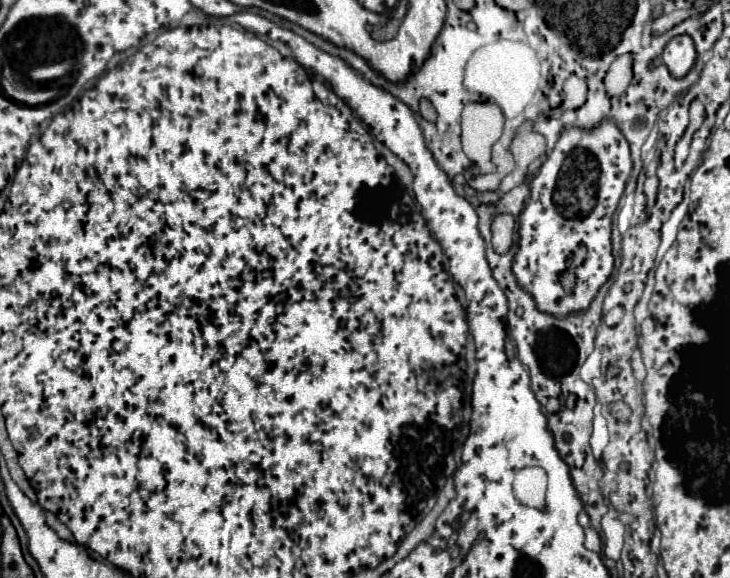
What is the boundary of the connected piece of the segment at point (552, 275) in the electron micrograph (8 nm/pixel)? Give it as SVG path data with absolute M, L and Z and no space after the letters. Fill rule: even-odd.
M603 119L593 129L565 127L553 151L533 175L529 183L531 195L525 199L525 207L517 217L519 241L511 271L519 287L535 299L539 311L555 317L581 313L611 277L611 219L632 167L627 139L623 139L613 119ZM579 243L587 243L589 255L577 269L575 293L565 295L561 273L567 271L571 253L577 251Z

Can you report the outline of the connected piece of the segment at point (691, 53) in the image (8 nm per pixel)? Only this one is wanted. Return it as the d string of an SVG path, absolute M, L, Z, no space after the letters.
M677 35L665 45L661 57L673 77L683 77L695 63L695 43L689 35Z

